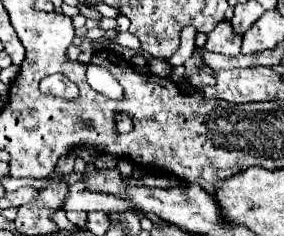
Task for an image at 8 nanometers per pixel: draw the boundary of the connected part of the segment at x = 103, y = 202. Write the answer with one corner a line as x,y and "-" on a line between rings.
83,187
81,189
71,189
69,197
63,201
63,211
123,211
123,209
133,209
133,203
125,203
125,199
113,199
111,195
101,195
93,193

